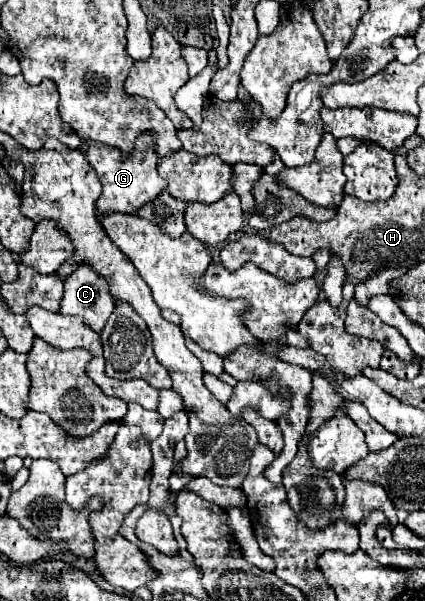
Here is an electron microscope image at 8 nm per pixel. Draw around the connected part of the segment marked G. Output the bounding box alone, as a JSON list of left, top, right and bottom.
[86,144,166,214]

